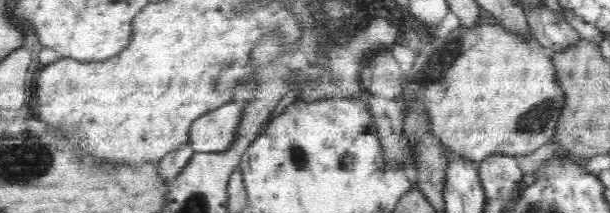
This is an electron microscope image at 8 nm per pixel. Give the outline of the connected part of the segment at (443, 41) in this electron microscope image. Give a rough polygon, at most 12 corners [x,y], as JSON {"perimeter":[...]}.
{"perimeter":[[489,16],[429,38],[402,131],[371,115],[381,168],[407,173],[426,117],[478,167],[549,143],[565,102],[550,53]]}

